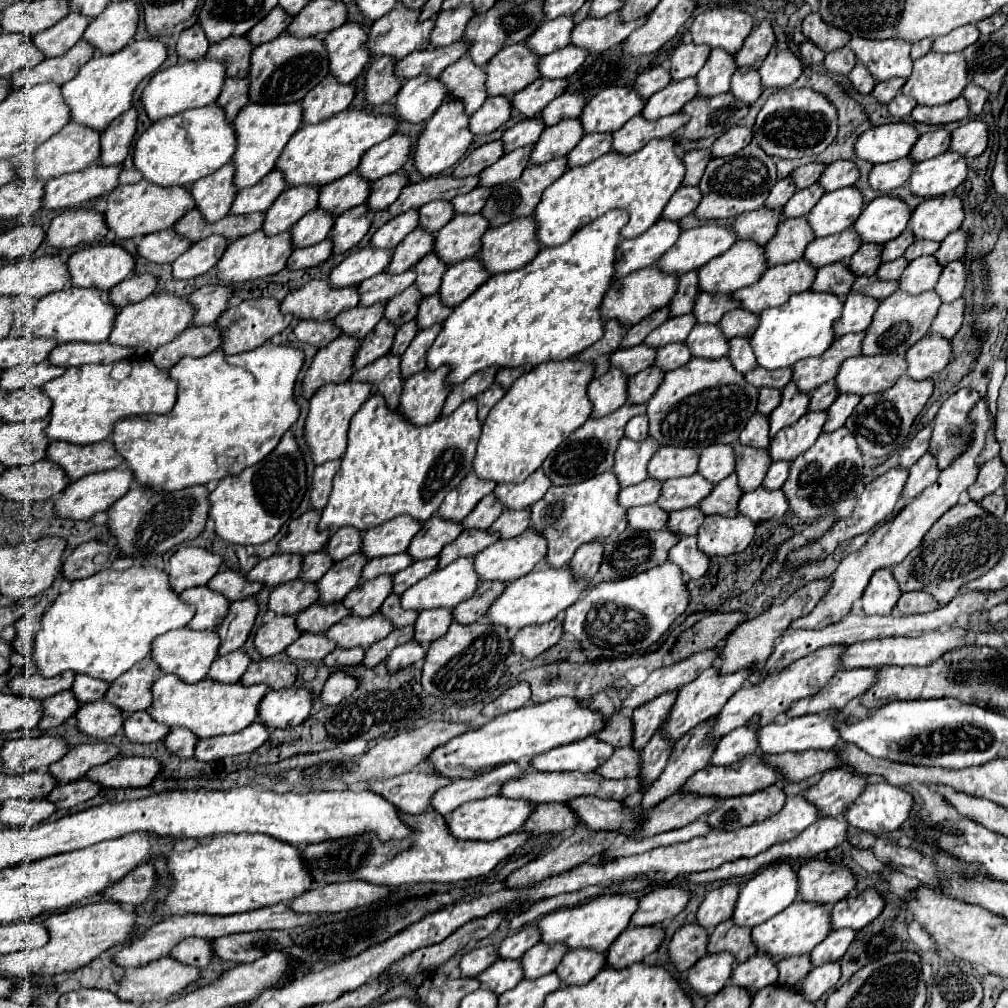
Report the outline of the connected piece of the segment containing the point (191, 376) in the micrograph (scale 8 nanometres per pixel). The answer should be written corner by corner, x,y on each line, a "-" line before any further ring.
272,341
238,355
226,355
222,349
216,349
200,359
184,357
170,369
172,379
178,381
178,399
174,409
166,415
120,419
114,427
112,441
126,459
136,481
154,491
176,491
190,485
220,481
226,475
238,475
272,453
282,435
300,417
300,405
294,399
294,385
302,365
304,353
300,349
274,345

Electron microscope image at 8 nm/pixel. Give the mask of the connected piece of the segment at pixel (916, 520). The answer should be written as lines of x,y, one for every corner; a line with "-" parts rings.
980,401
974,409
970,419
974,421
976,429
974,429
974,439
972,445
968,447
968,451
964,455
960,455
960,459
956,459
956,463
952,463
952,467
944,469
938,477
938,481
934,485
930,485
928,489
924,489
914,501
910,501
894,519
886,521
884,525
880,525
866,541
866,545
854,553
848,553
838,569
832,575
832,585
830,589
824,593
824,597
818,601
818,605
806,615
800,617
796,621
790,623
792,629
824,629
832,623
838,623
844,615
850,613
852,605
856,599
862,597
870,577
878,571
878,569
886,569
886,567
894,567
898,565
910,551
914,551
914,547
920,545
922,537
926,535
926,531
950,509
958,503
958,497
962,491
966,491
978,475
978,465
976,465
976,457
982,451
984,443
986,443
986,431
990,429
990,417
988,417
988,407
984,401

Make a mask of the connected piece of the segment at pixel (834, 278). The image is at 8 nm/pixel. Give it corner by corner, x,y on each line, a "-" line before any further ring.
838,261
818,269
812,291
832,291
838,297
846,297
854,281
856,281
856,275
850,271
850,267
844,261

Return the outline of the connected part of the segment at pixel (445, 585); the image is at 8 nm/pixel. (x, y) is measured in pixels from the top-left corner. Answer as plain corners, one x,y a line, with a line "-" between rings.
460,557
444,569
418,581
412,589
402,593
404,609
454,609
458,603
470,599
478,587
478,573
474,569
474,557

